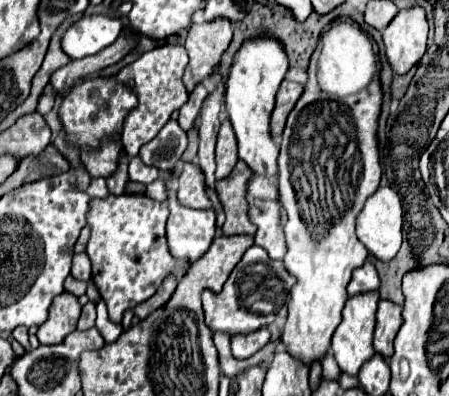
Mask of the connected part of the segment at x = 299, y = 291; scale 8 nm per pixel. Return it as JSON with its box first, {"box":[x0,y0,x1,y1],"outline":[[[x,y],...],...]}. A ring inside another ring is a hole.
{"box":[279,62,381,366],"outline":[[[315,62],[309,68],[309,82],[297,106],[287,118],[283,132],[281,152],[279,152],[279,196],[287,212],[285,236],[287,236],[287,254],[283,264],[289,274],[297,278],[297,284],[291,290],[289,316],[283,326],[281,344],[295,360],[311,366],[321,360],[331,346],[331,336],[341,322],[341,310],[347,302],[347,284],[351,272],[365,264],[369,252],[361,246],[355,236],[355,222],[365,200],[377,190],[381,180],[379,150],[377,150],[377,118],[381,112],[381,86],[379,80],[373,80],[365,94],[353,96],[329,96],[321,92],[315,74]]]}

